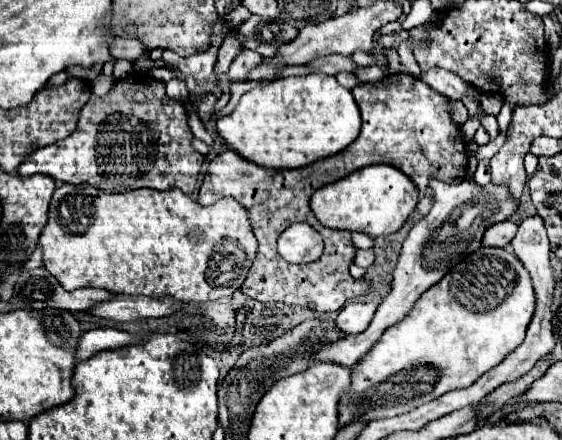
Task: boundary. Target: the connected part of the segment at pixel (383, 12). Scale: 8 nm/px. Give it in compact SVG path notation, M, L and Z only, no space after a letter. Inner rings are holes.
M376 2L374 6L368 8L354 8L352 12L346 12L340 18L330 18L328 22L316 24L316 26L304 26L296 40L288 42L286 46L280 46L280 50L276 52L276 56L272 58L264 58L264 62L254 68L248 76L246 82L274 82L280 78L280 72L286 66L304 66L320 56L328 56L328 54L344 54L344 56L352 56L358 48L370 52L372 48L372 34L388 24L394 22L402 16L402 8L398 8L394 2Z

